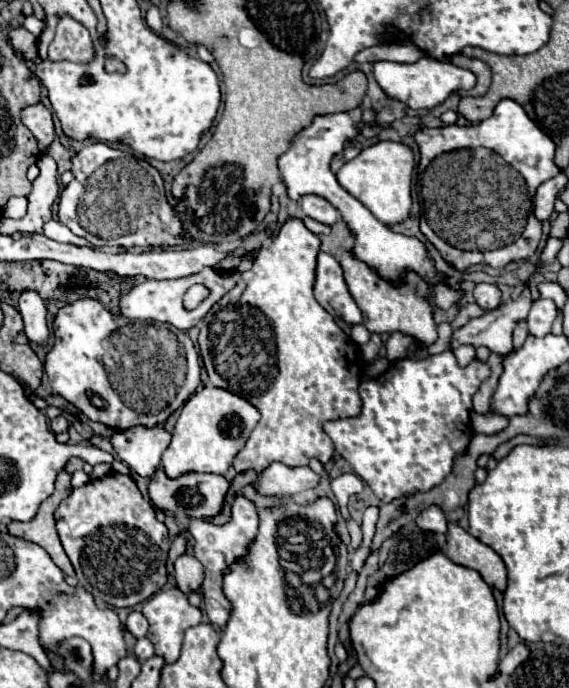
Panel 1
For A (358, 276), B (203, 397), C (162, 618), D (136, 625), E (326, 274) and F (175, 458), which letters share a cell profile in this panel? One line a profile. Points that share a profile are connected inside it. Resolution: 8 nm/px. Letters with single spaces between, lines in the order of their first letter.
A
B F
C
D
E

